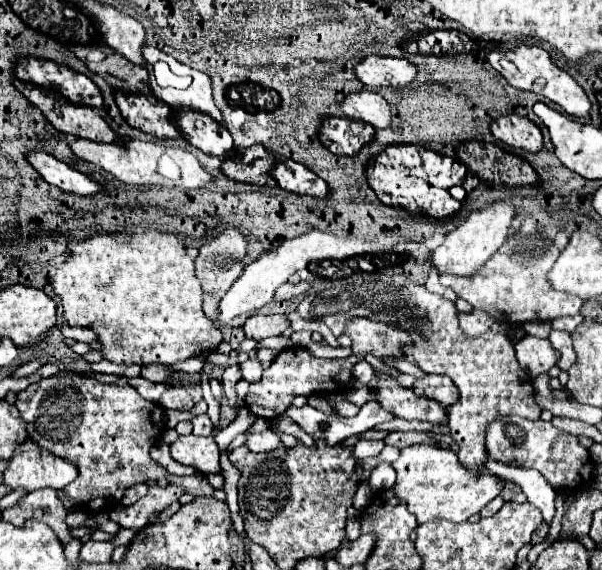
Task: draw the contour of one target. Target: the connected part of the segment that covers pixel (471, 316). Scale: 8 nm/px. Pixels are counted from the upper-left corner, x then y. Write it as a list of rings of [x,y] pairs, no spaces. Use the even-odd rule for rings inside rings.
[[[472,309],[470,313],[460,313],[460,327],[466,335],[472,335],[472,337],[488,331],[494,321],[496,319],[490,313],[480,311],[480,309]]]

